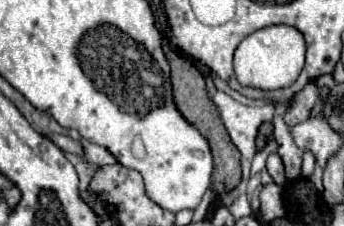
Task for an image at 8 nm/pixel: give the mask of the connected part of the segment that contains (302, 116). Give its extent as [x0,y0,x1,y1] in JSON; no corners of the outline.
[285,82,321,126]

